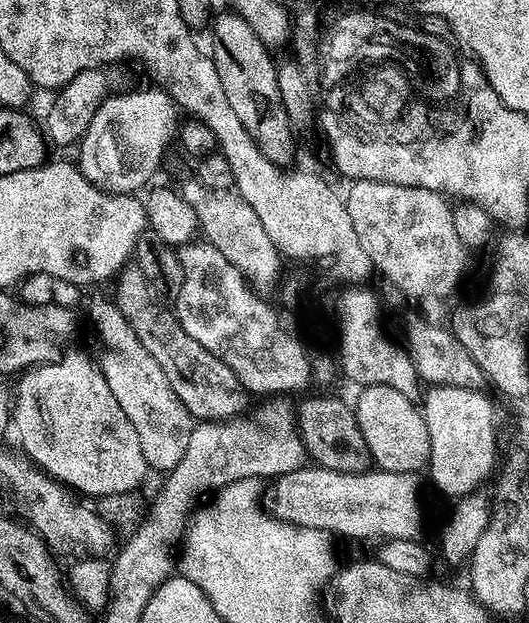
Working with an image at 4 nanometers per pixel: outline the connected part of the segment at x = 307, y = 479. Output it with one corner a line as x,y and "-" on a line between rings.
314,463
304,464
302,469
289,471
274,478
265,489
265,508
272,517
297,527
325,529
339,537
377,537
386,539
413,540
423,529
423,509
419,506
419,478
416,473
387,473
368,471
365,473
342,473
332,469
321,469

